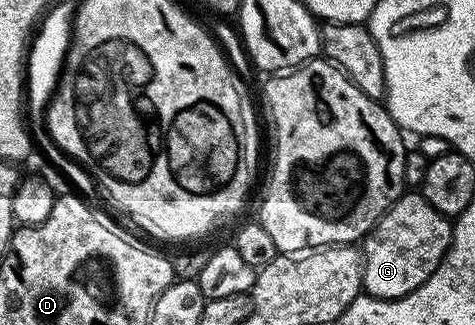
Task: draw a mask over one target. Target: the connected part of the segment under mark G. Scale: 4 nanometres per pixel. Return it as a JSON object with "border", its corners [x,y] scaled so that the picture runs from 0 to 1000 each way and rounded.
{"border":[[[848,591],[760,745],[764,892],[804,926],[832,926],[836,914],[876,895],[876,883],[926,822],[952,732],[956,695],[949,671],[918,649],[886,591]]]}

